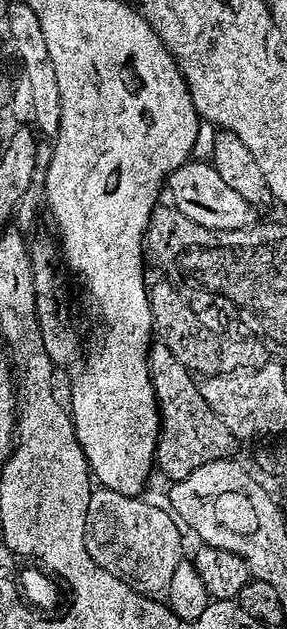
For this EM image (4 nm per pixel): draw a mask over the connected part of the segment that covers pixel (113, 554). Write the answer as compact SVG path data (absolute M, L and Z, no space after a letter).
M91 488L86 512L86 550L104 571L116 575L116 579L128 583L137 593L162 595L169 590L172 575L184 557L183 530L165 508L142 500L141 496L120 495L120 491Z

